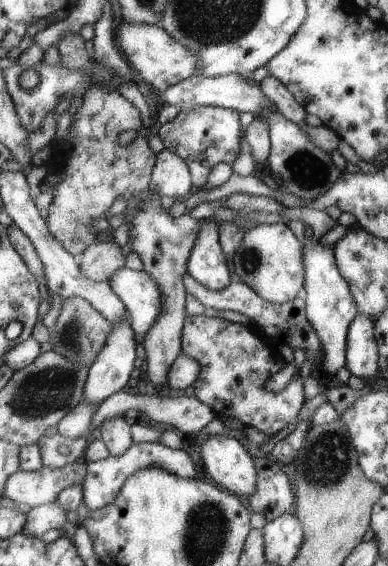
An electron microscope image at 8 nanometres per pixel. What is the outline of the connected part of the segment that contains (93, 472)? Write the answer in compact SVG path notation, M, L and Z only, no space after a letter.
M134 443L128 451L121 455L110 455L108 458L91 462L87 465L88 474L84 482L84 504L90 512L103 509L112 504L130 475L148 467L158 467L185 479L194 479L203 469L200 461L184 449L172 449L161 443Z

